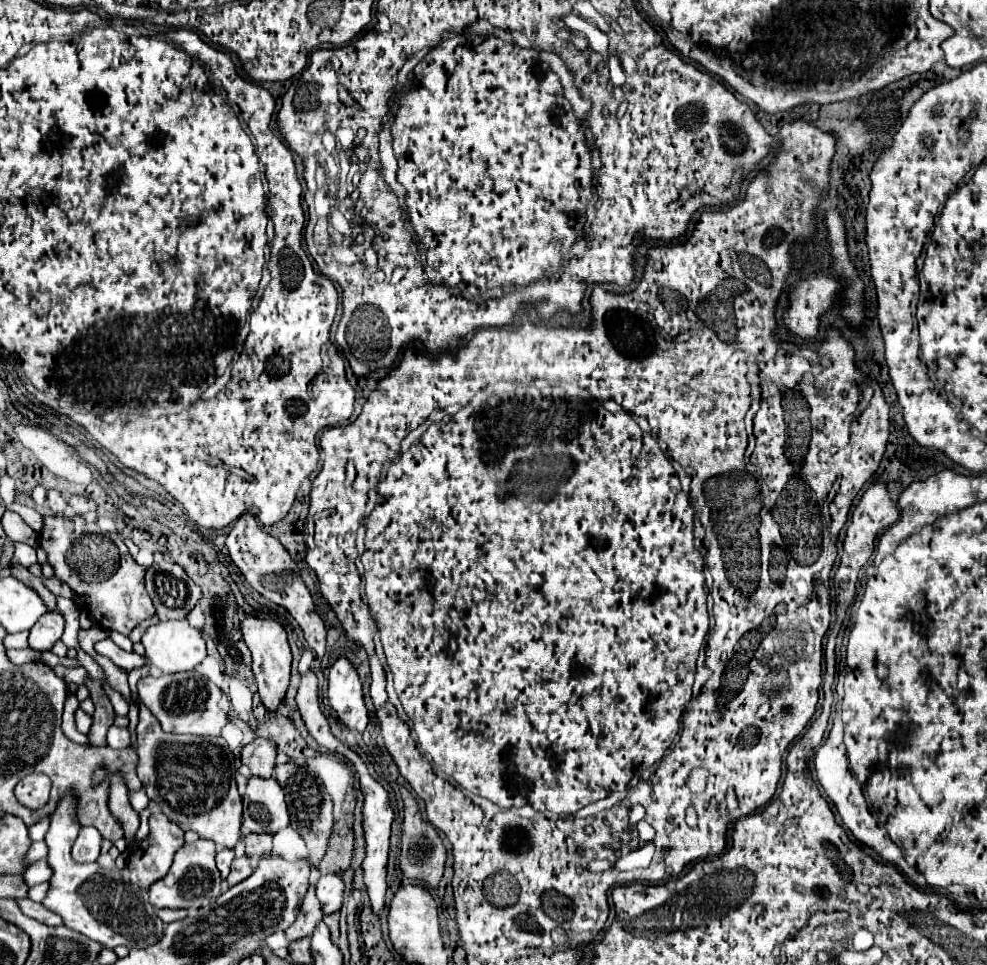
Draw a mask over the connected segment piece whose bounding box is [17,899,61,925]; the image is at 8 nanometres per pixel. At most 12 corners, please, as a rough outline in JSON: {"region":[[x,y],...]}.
{"region":[[31,899],[17,905],[31,919],[45,925],[61,925],[57,915]]}

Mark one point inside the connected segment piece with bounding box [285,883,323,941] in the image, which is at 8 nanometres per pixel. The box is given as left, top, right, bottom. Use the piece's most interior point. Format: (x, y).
(310, 915)

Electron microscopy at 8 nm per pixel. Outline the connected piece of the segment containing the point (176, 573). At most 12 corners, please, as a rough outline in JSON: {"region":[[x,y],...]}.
{"region":[[161,553],[145,587],[161,621],[185,619],[201,597],[185,569]]}

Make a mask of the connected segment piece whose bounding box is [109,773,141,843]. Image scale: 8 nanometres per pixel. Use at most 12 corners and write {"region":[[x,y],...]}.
{"region":[[119,773],[111,775],[109,809],[131,842],[141,817]]}

